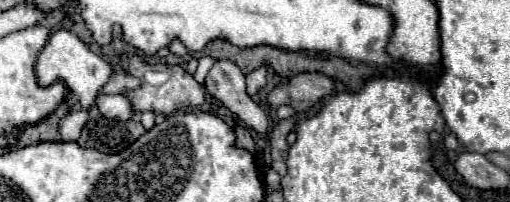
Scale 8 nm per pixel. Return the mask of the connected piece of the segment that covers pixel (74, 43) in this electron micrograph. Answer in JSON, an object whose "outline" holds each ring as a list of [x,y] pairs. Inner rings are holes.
{"outline":[[[59,29],[49,43],[43,47],[43,51],[37,57],[35,63],[35,75],[41,87],[51,85],[57,79],[63,79],[67,83],[67,87],[79,97],[83,109],[93,107],[93,101],[97,97],[97,93],[103,89],[103,85],[107,83],[107,79],[113,75],[113,67],[109,61],[105,61],[101,55],[95,55],[85,43],[81,43],[81,39],[65,29]]]}

